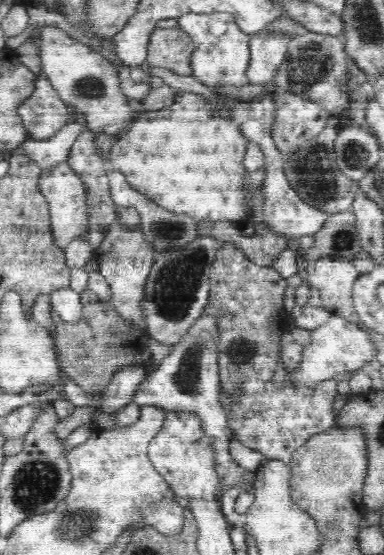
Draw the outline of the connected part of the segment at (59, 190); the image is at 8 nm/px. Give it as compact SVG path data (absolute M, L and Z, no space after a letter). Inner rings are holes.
M61 164L59 168L55 168L49 174L41 172L41 192L48 202L48 211L50 212L51 227L53 227L53 238L57 242L57 246L64 250L69 243L80 237L88 241L87 236L87 206L85 206L85 190L79 182L79 178L70 171L65 164Z

